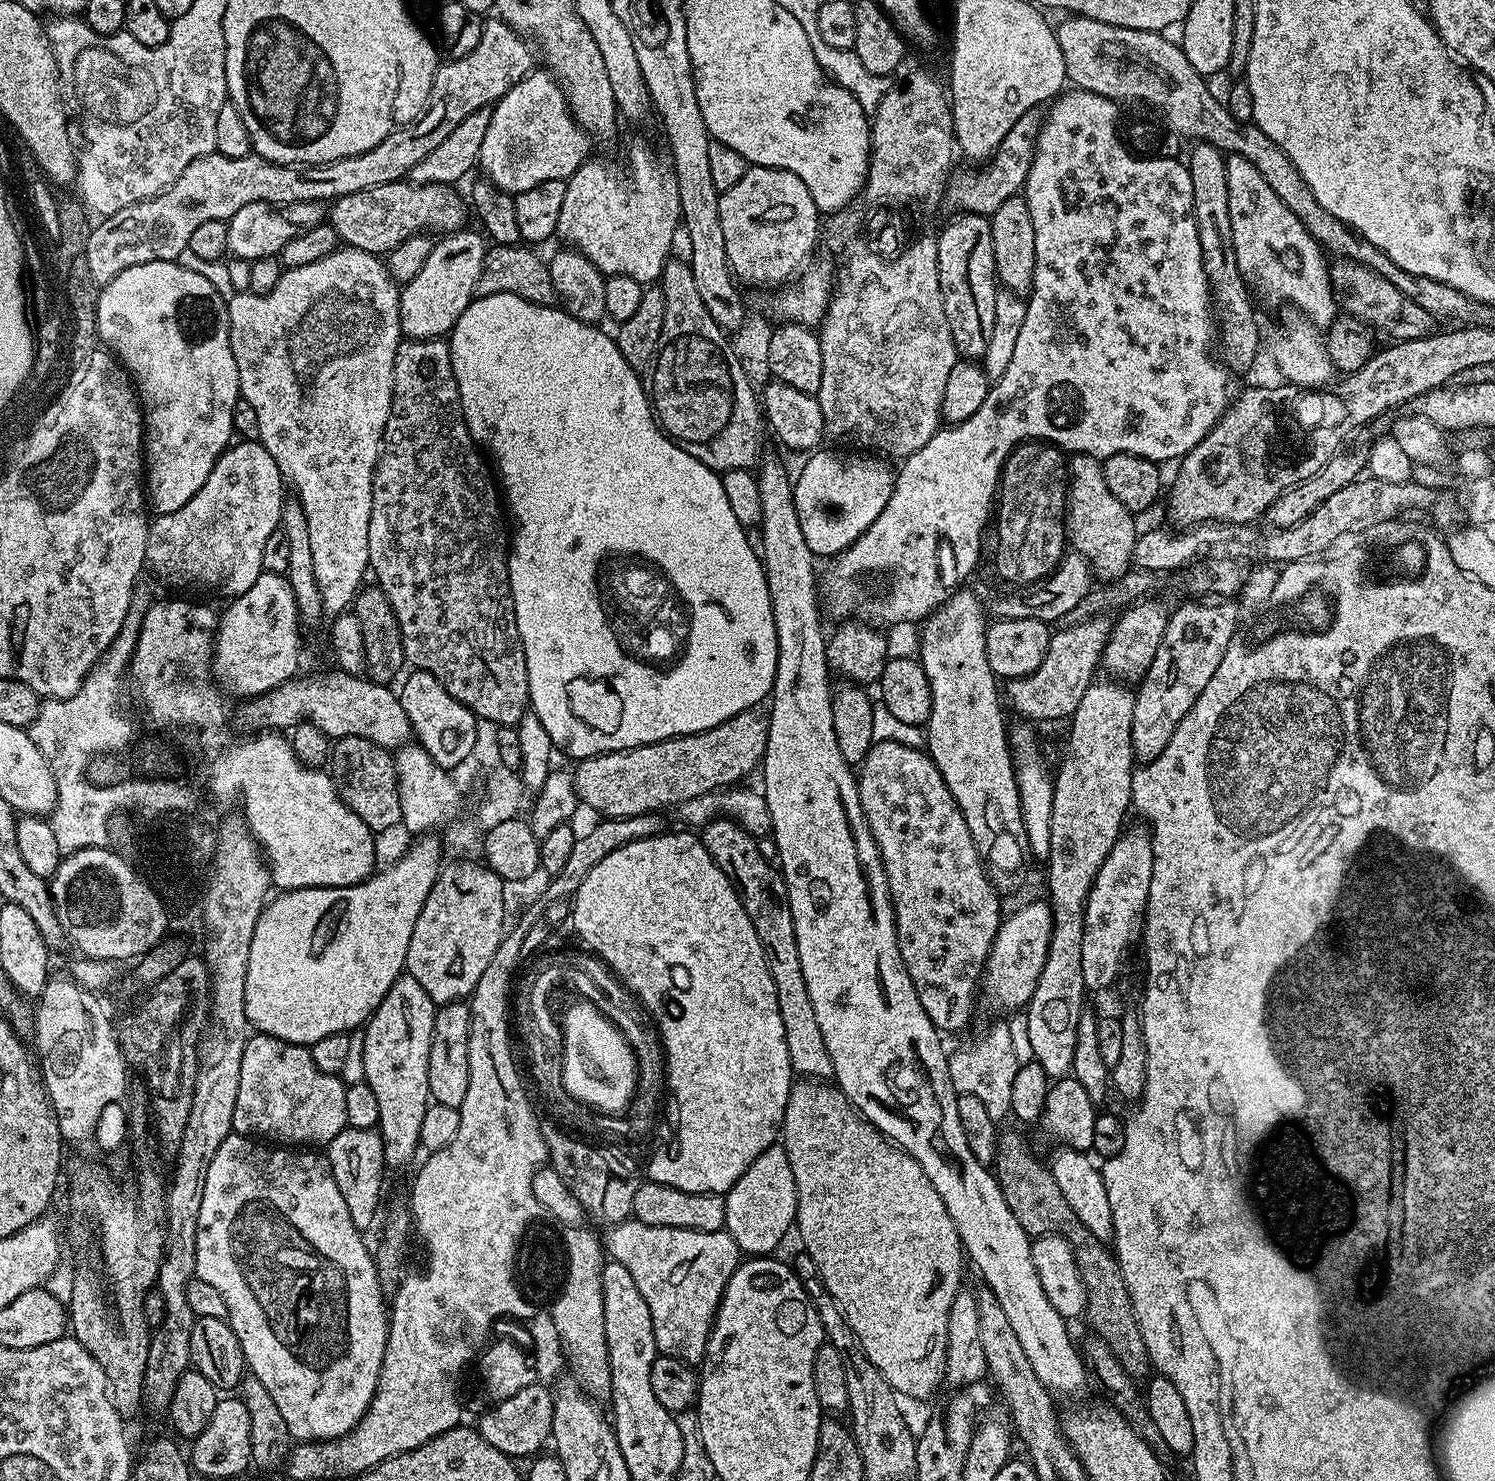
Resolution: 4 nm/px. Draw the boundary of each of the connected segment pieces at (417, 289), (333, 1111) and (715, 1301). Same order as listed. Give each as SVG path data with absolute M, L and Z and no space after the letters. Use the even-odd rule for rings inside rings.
M461 230L441 235L433 243L430 258L426 258L422 270L416 277L410 278L408 284L400 288L400 330L407 339L435 340L447 337L458 322L462 310L466 310L468 303L476 296L478 278L482 274L484 265L486 240L479 231L478 233L468 231Z
M263 1034L249 1035L246 1046L242 1050L242 1070L238 1078L238 1098L234 1106L232 1131L235 1135L259 1138L261 1141L271 1142L276 1146L326 1146L348 1123L348 1119L346 1118L346 1084L345 1081L342 1082L340 1079L339 1075L331 1076L322 1070L318 1070L318 1066L314 1066L314 1062L312 1061L311 1051L305 1045L291 1044L285 1040L279 1040L273 1036Z
M635 1218L620 1222L610 1232L606 1248L611 1259L630 1270L634 1284L646 1298L646 1306L650 1306L657 1353L687 1360L693 1366L699 1365L708 1350L708 1338L712 1335L712 1323L716 1320L720 1299L734 1270L742 1263L742 1253L734 1238L727 1230L699 1232L670 1226L650 1226Z

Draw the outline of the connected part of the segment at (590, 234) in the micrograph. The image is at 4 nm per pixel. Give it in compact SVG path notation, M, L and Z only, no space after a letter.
M636 144L628 152L628 169L624 169L620 164L607 164L604 160L595 160L589 158L585 160L582 166L578 166L578 170L574 170L574 174L569 176L566 181L566 195L562 198L562 210L558 214L558 226L556 227L556 236L564 239L565 245L571 246L576 251L590 258L590 262L594 262L594 266L598 266L598 270L605 278L609 276L625 276L626 278L634 278L640 284L652 286L663 277L664 265L668 263L672 252L672 239L676 236L676 228L681 227L682 217L680 215L680 198L678 196L678 182L676 174L672 171L667 163L664 164L647 148L644 144Z

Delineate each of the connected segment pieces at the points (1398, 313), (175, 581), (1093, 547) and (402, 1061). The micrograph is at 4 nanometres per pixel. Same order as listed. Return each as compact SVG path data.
M1336 258L1331 261L1328 273L1332 283L1332 297L1336 299L1339 311L1347 314L1353 321L1361 320L1380 332L1389 336L1388 340L1397 342L1401 340L1420 339L1431 336L1438 324L1437 317L1426 314L1422 306L1418 306L1394 282L1382 278L1374 270L1356 264L1352 260Z
M255 440L233 443L224 449L223 454L220 455L214 466L214 470L210 470L210 478L206 478L206 482L202 482L202 490L198 490L198 494L194 494L194 498L190 498L190 502L186 502L186 506L182 506L182 510L174 510L165 516L157 515L151 521L148 529L147 567L149 569L152 567L172 588L209 588L212 592L221 592L222 595L228 596L227 598L235 598L246 594L246 590L250 590L250 586L254 586L254 582L258 582L260 573L264 571L262 553L267 540L270 539L270 534L274 534L274 530L280 527L280 515L286 503L284 488L286 492L286 481L281 476L274 458L270 458L270 454L264 449L263 444Z
M1081 452L1075 453L1066 464L1068 481L1068 502L1066 505L1066 540L1071 551L1078 556L1085 556L1091 566L1093 573L1097 577L1101 576L1101 581L1111 582L1125 576L1133 567L1132 555L1134 554L1138 529L1136 530L1137 517L1114 494L1110 494L1110 489L1106 487L1104 477L1104 465L1097 457L1087 456Z
M401 974L389 986L380 1004L363 1025L363 1083L374 1090L378 1098L380 1122L378 1131L384 1140L384 1162L389 1169L400 1168L412 1160L420 1148L422 1114L430 1103L428 1095L428 1055L432 1049L432 1027L437 1005L422 990L413 976Z

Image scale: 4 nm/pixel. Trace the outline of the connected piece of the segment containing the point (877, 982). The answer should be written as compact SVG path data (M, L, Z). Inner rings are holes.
M766 460L759 465L756 478L758 491L762 494L762 522L758 529L758 535L760 535L758 552L762 557L766 582L770 590L770 602L772 603L774 626L778 638L778 662L776 663L776 677L772 683L770 693L772 713L767 713L766 716L768 741L766 742L766 750L762 761L762 773L764 772L762 791L764 801L768 807L770 836L776 839L776 852L780 855L778 868L784 877L784 885L788 891L790 914L794 918L794 938L798 942L798 958L802 962L802 974L806 978L806 990L810 994L810 1002L814 1002L814 1014L818 1018L818 1030L822 1030L822 1042L832 1059L832 1075L844 1097L852 1103L852 1107L860 1113L861 1117L867 1120L885 1140L891 1142L900 1151L905 1152L910 1158L914 1158L914 1162L918 1162L918 1166L922 1166L922 1174L926 1174L926 1178L930 1178L930 1186L934 1186L934 1190L938 1190L938 1198L942 1198L942 1202L958 1230L960 1242L967 1259L968 1256L972 1259L973 1264L980 1270L980 1274L984 1278L983 1283L996 1295L1002 1310L1006 1310L1006 1318L1010 1318L1010 1326L1014 1326L1014 1332L1018 1334L1019 1341L1022 1342L1023 1349L1026 1350L1027 1357L1031 1360L1031 1366L1036 1376L1044 1383L1044 1387L1049 1392L1053 1394L1061 1392L1062 1395L1066 1396L1070 1392L1078 1391L1083 1386L1086 1360L1078 1344L1076 1346L1075 1342L1072 1341L1067 1326L1064 1325L1067 1324L1065 1317L1060 1316L1058 1310L1054 1310L1054 1306L1050 1306L1044 1284L1041 1283L1036 1274L1034 1258L1032 1257L1032 1240L1027 1230L1020 1225L1018 1218L1014 1218L999 1184L996 1183L995 1175L989 1171L986 1165L978 1162L978 1158L974 1158L974 1154L968 1149L966 1134L962 1130L958 1110L956 1109L957 1094L953 1091L951 1082L948 1080L949 1057L940 1049L939 1038L941 1039L941 1037L938 1035L938 1030L930 1022L926 1010L922 1010L922 1002L918 1002L918 994L910 982L908 971L904 969L904 963L896 942L895 916L892 913L891 896L888 893L888 883L884 874L884 863L880 860L880 851L876 845L876 840L872 836L872 831L868 829L868 823L860 805L857 777L850 765L842 758L842 750L838 750L838 738L834 734L834 710L832 709L834 688L828 685L830 669L826 658L826 632L824 636L824 628L820 625L822 604L818 599L818 572L816 576L815 564L817 561L814 559L810 548L806 546L801 523L798 522L798 515L794 506L794 494L792 493L793 481L790 476L788 478L787 470L778 461Z

